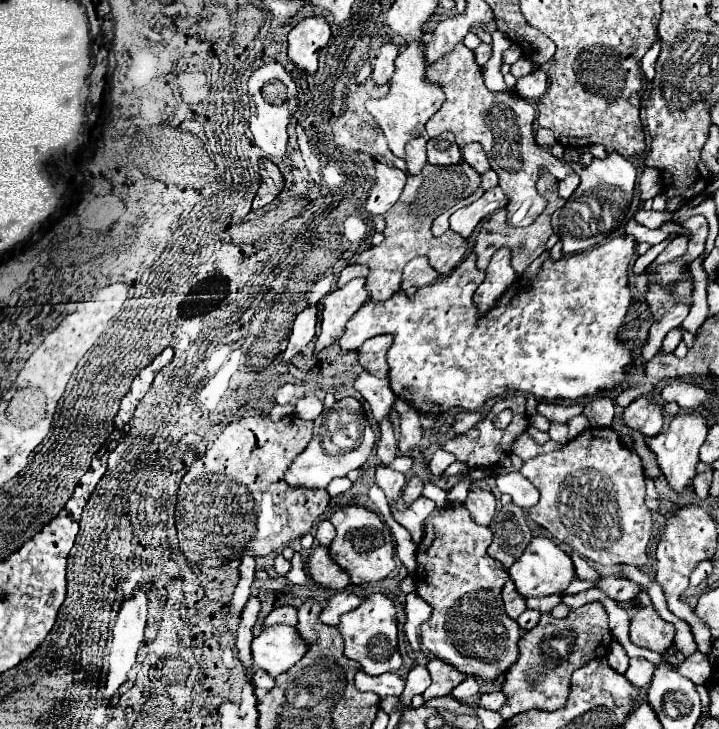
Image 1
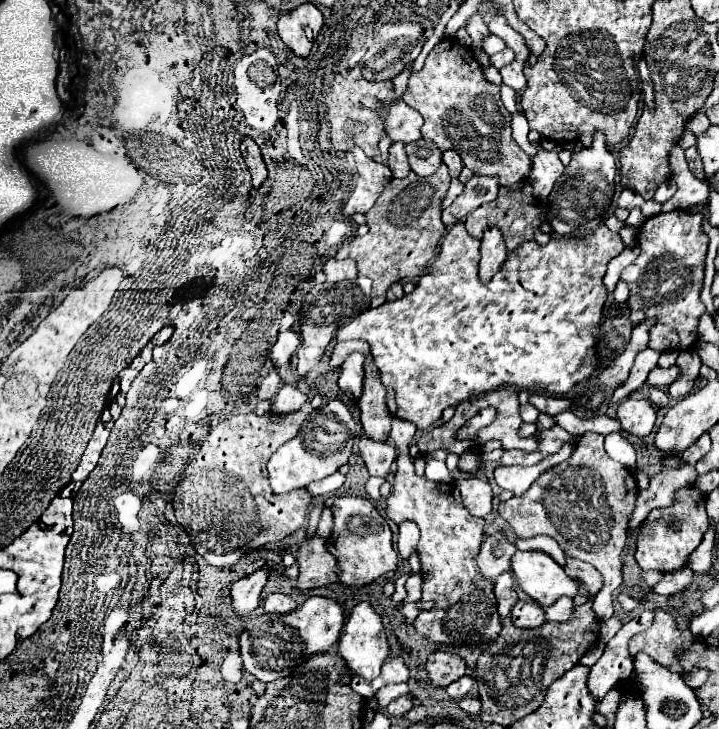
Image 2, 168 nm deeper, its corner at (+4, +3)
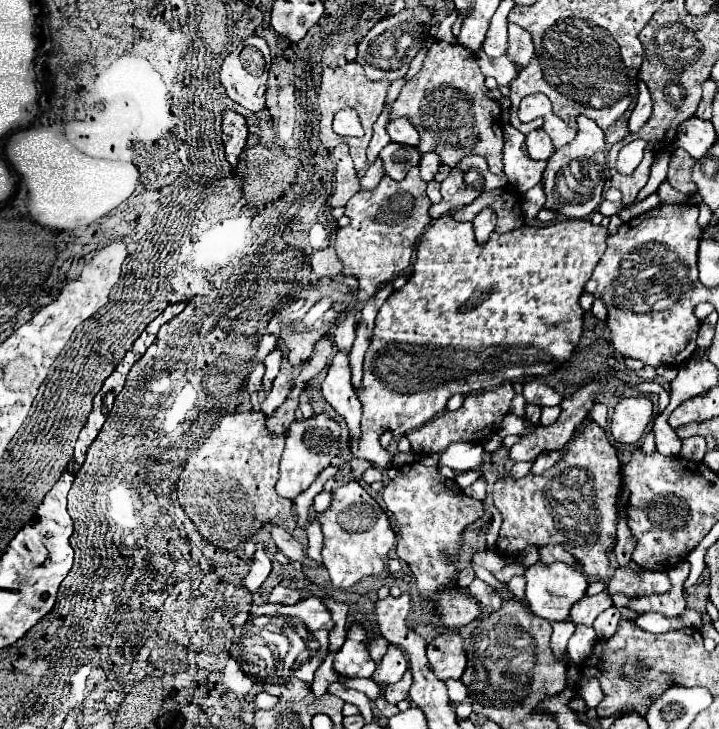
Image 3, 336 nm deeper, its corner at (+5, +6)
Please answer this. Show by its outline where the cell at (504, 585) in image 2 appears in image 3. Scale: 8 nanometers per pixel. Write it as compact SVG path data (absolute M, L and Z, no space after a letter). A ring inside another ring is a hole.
M477 578L469 584L469 594L479 602L479 606L481 606L483 612L499 610L499 606L501 606L499 592L495 592L489 584L485 584L485 582L477 580Z

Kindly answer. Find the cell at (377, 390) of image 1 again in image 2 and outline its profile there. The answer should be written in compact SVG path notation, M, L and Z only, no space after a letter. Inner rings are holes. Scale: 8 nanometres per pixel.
M352 353L340 367L338 385L342 391L350 391L354 401L360 399L360 391L364 391L364 355Z

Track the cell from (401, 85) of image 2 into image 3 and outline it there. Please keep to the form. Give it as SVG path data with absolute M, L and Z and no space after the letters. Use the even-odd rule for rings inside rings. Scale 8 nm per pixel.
M387 110L387 112L383 112L383 114L377 118L377 122L373 124L373 138L371 138L369 148L367 148L367 160L369 160L369 164L371 164L371 162L375 162L375 160L377 160L377 156L379 156L379 150L381 150L381 148L385 148L385 146L391 142L389 134L385 132L387 122L389 122L389 110Z

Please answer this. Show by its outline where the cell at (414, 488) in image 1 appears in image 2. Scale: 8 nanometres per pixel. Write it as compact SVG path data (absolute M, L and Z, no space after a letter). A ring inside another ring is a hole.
M393 416L391 426L390 437L400 453L398 471L392 483L394 491L386 499L386 515L394 523L410 519L420 527L420 543L416 547L422 563L420 573L424 579L420 601L432 601L432 607L418 615L414 627L418 635L430 639L436 645L480 647L484 643L492 643L502 629L502 621L496 613L496 595L492 593L492 579L484 579L476 563L484 535L484 519L472 517L466 511L466 507L462 505L460 491L454 483L434 483L426 477L416 477L414 459L409 453L416 425L410 421L400 421Z

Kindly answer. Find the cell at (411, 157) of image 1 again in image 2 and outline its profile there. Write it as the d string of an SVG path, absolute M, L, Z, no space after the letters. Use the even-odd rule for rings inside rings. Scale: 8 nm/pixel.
M392 143L388 167L392 169L394 177L406 177L410 173L408 169L408 155L404 153L404 143Z

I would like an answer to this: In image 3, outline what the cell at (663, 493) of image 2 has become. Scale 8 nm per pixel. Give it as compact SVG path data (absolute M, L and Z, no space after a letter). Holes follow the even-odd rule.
M625 518L617 524L617 540L615 540L615 546L613 546L613 554L617 558L619 564L629 564L631 562L631 552L633 548L637 546L637 540L633 538Z

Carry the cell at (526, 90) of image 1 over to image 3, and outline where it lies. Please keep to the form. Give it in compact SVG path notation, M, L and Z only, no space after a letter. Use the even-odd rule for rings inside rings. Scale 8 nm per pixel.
M477 54L477 62L479 68L485 76L491 76L497 80L499 86L507 88L509 82L519 74L517 66L507 58L507 56L499 56L499 58L489 58L487 54Z

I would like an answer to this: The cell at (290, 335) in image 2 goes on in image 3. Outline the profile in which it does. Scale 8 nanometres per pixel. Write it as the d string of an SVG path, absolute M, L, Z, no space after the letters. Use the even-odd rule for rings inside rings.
M275 348L275 350L273 350L273 352L263 360L263 364L265 364L263 390L269 392L269 390L271 390L271 384L273 384L273 380L275 380L275 376L279 374L279 366L281 366L281 350Z

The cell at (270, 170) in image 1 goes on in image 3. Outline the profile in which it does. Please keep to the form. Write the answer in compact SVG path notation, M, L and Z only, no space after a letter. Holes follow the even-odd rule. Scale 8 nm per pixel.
M225 110L221 118L221 140L225 146L225 158L231 166L237 166L239 154L245 148L247 140L247 124L241 114L235 110Z

